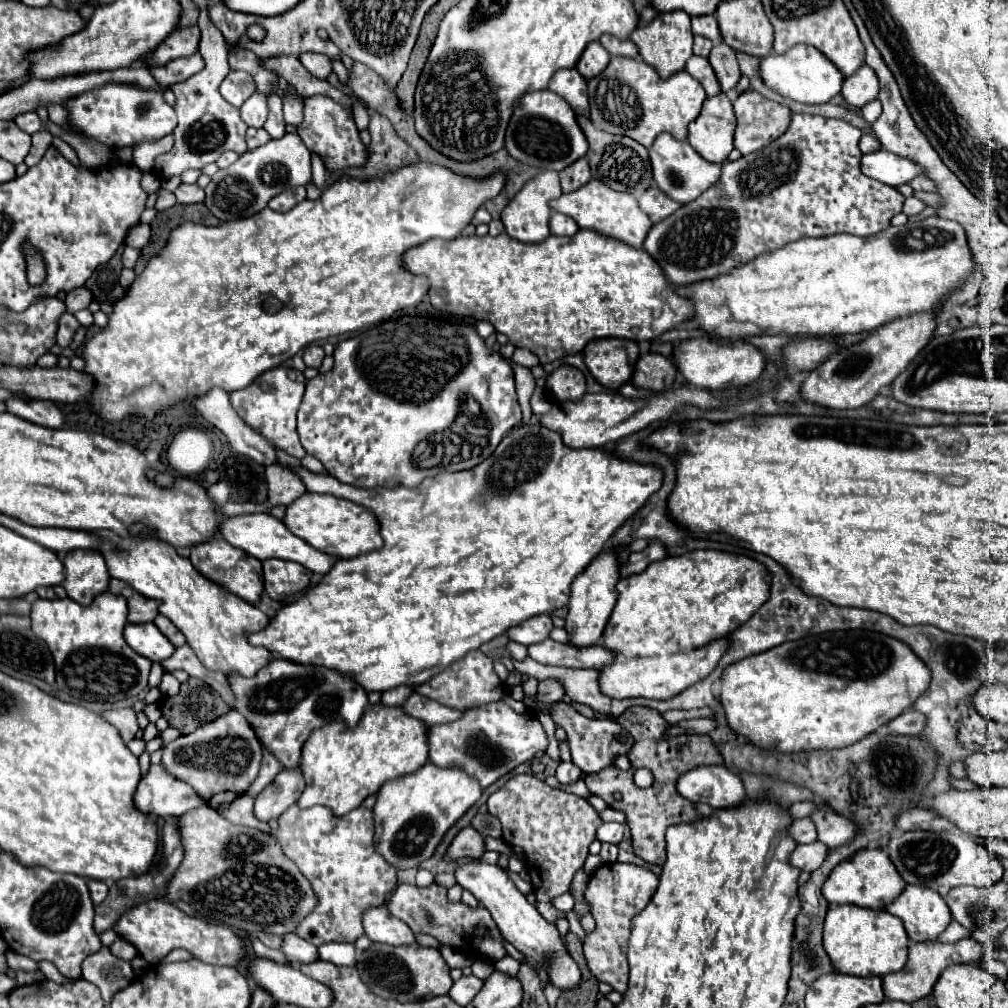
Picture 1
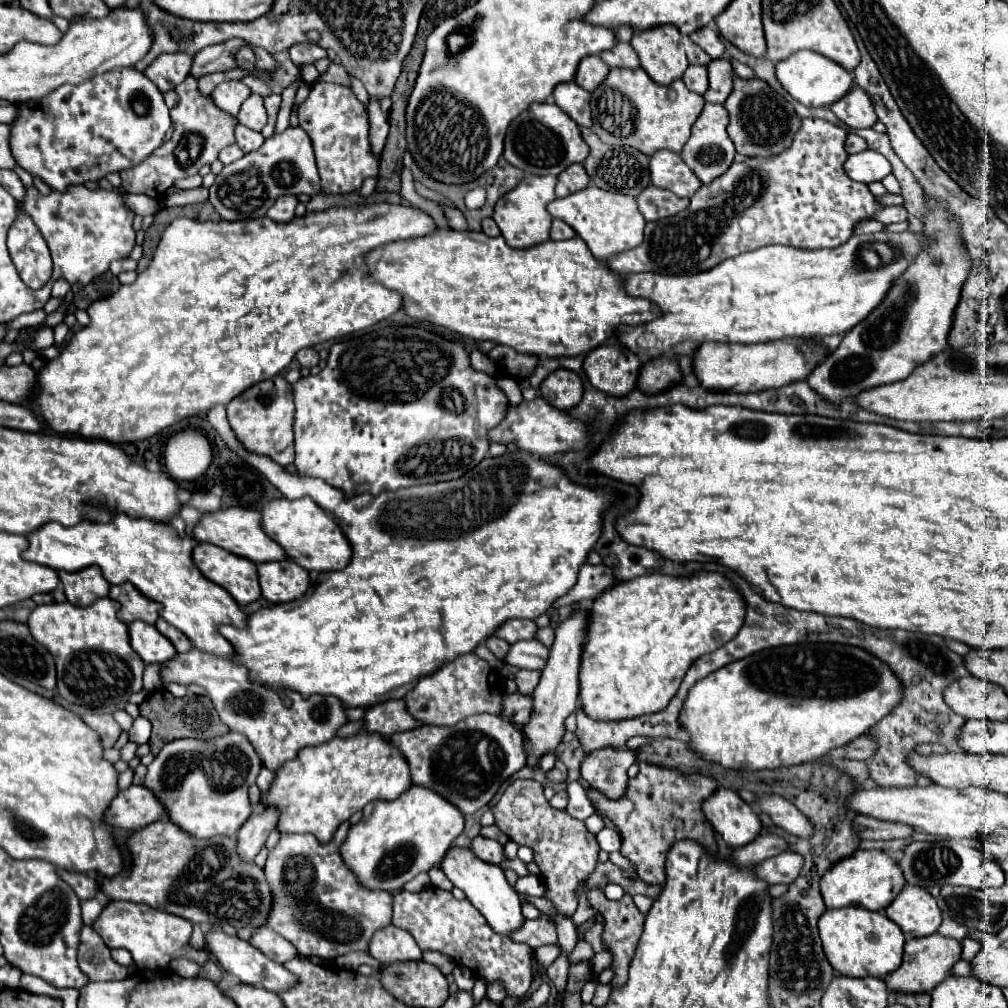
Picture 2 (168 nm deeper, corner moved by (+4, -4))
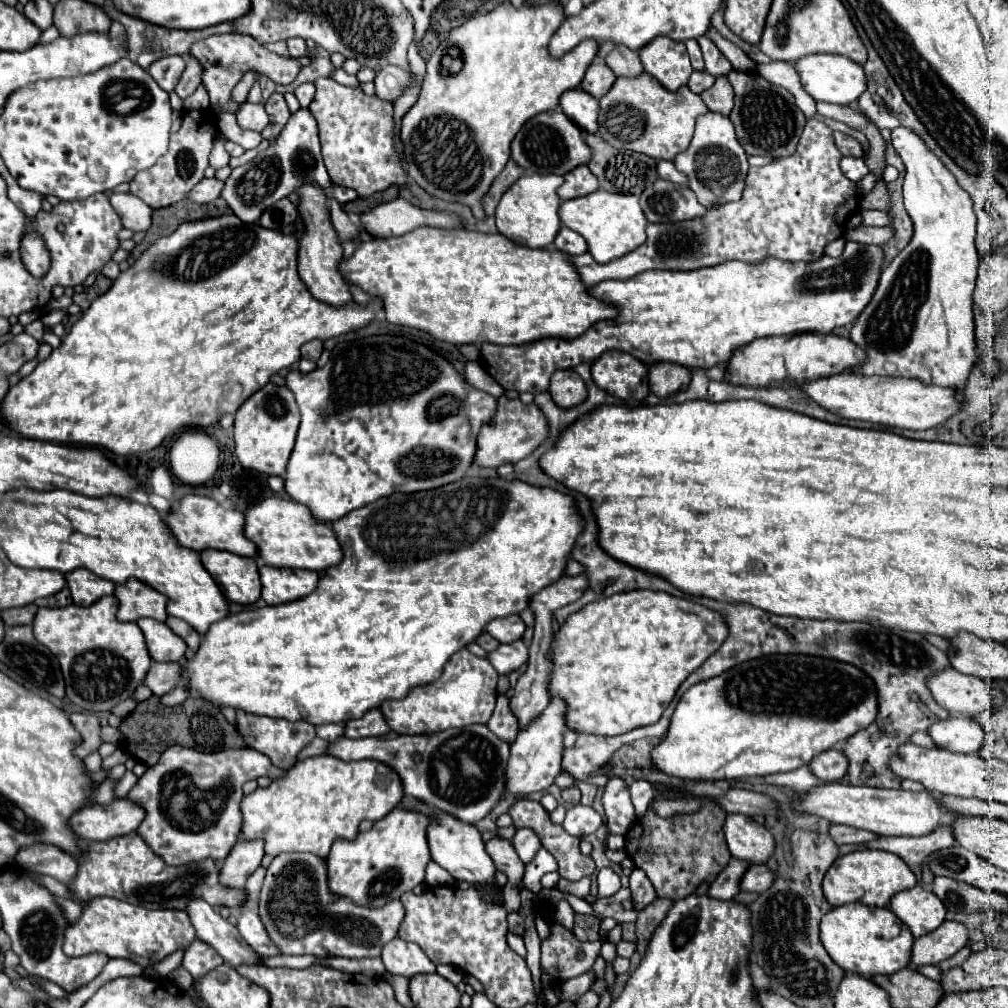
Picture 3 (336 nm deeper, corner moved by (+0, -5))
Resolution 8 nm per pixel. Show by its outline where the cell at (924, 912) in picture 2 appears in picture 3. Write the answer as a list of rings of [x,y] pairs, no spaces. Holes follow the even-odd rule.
[[[919,884],[909,890],[897,892],[891,898],[889,906],[895,916],[909,926],[915,938],[933,932],[945,920],[945,906],[941,904],[941,900],[933,892],[923,890]]]

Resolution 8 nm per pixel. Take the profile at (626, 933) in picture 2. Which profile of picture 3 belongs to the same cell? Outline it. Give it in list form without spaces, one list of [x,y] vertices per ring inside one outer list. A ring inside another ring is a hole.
[[[643,872],[631,874],[631,876],[635,876],[635,880],[633,880],[633,906],[635,906],[635,910],[643,910],[647,904],[651,904],[657,898],[651,882],[647,880],[645,874],[643,876],[641,874]]]

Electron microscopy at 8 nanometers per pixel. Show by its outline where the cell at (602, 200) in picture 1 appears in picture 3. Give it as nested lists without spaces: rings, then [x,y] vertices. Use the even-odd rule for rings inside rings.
[[[597,190],[581,198],[565,200],[559,208],[559,216],[567,228],[579,232],[585,238],[589,254],[599,264],[621,258],[645,242],[647,218],[639,206],[637,196],[617,196],[617,194],[607,194],[605,190]]]

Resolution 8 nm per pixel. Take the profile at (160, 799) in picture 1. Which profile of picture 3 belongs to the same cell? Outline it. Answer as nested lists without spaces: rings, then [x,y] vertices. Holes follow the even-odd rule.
[[[119,798],[109,804],[83,806],[69,818],[69,828],[77,838],[93,842],[131,834],[139,828],[139,822],[143,822],[143,810],[131,806],[127,798]]]

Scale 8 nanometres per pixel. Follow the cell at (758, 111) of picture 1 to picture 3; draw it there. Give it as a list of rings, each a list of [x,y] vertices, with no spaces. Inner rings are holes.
[[[731,70],[727,80],[735,90],[735,108],[729,114],[729,120],[733,122],[739,144],[747,150],[747,154],[771,156],[771,158],[791,156],[807,122],[803,112],[795,106],[793,94],[785,88],[773,86],[759,74],[745,74],[739,70]]]

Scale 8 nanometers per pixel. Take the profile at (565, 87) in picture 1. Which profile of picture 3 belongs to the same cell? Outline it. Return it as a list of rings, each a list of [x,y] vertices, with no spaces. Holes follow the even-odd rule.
[[[573,88],[561,94],[561,110],[575,122],[581,130],[595,134],[597,132],[597,116],[599,116],[599,102],[591,94],[581,88]]]

